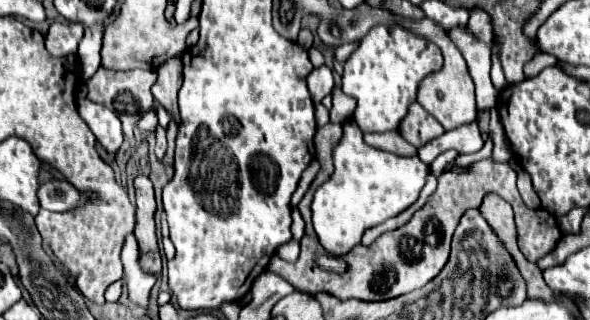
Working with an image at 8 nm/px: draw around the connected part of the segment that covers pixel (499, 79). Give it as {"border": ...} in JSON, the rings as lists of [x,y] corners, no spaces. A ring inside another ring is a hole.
{"border":[[[493,55],[491,81],[493,81],[493,85],[495,85],[495,89],[497,89],[497,91],[501,91],[501,89],[507,85],[507,81],[505,81],[505,75],[503,75],[503,69],[501,69],[501,65],[499,65],[499,57],[497,57],[497,55]]]}

